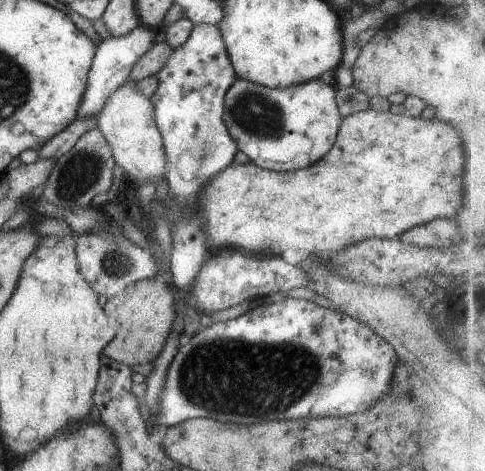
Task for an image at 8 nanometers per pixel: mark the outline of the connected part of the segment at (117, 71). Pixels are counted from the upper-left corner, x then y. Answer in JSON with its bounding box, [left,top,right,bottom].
[76,23,155,119]

